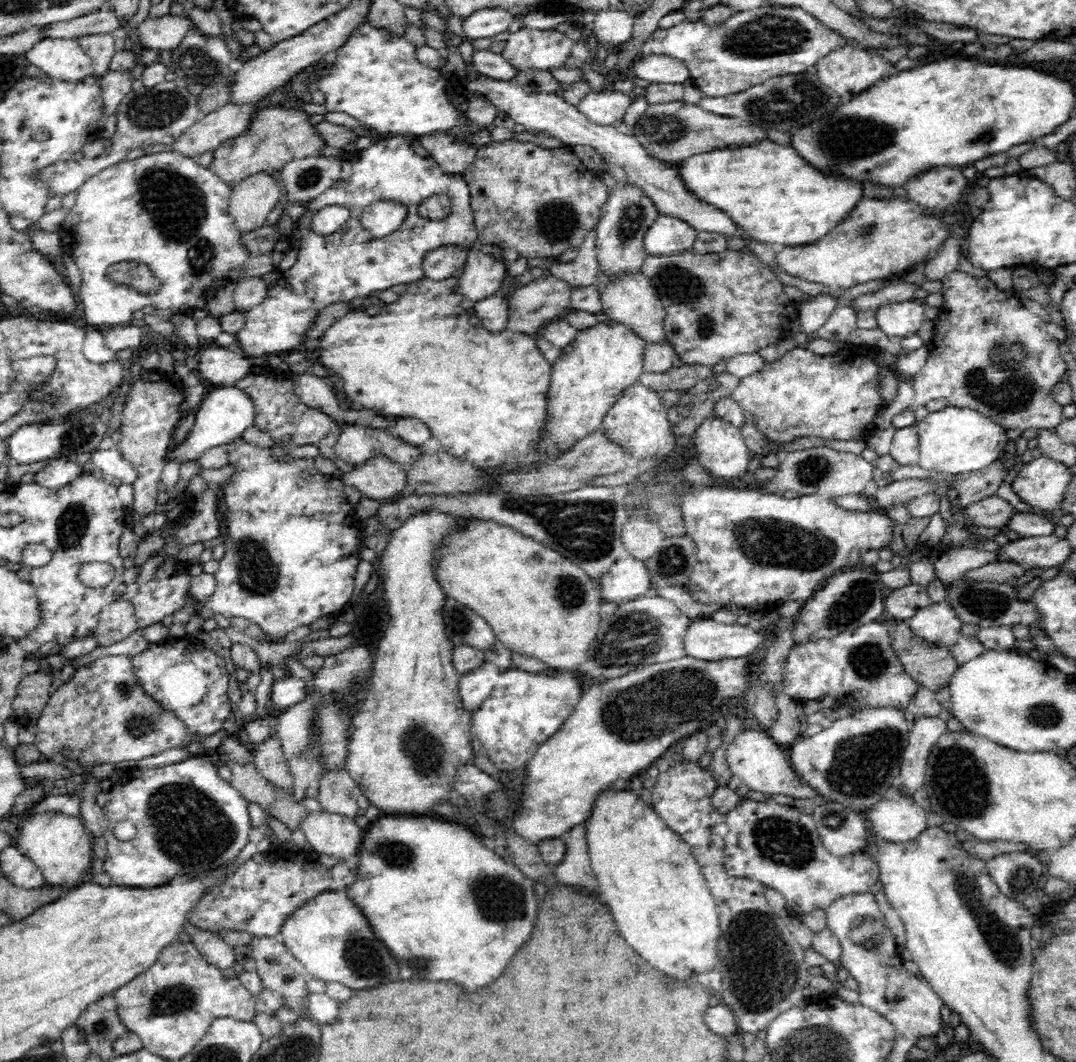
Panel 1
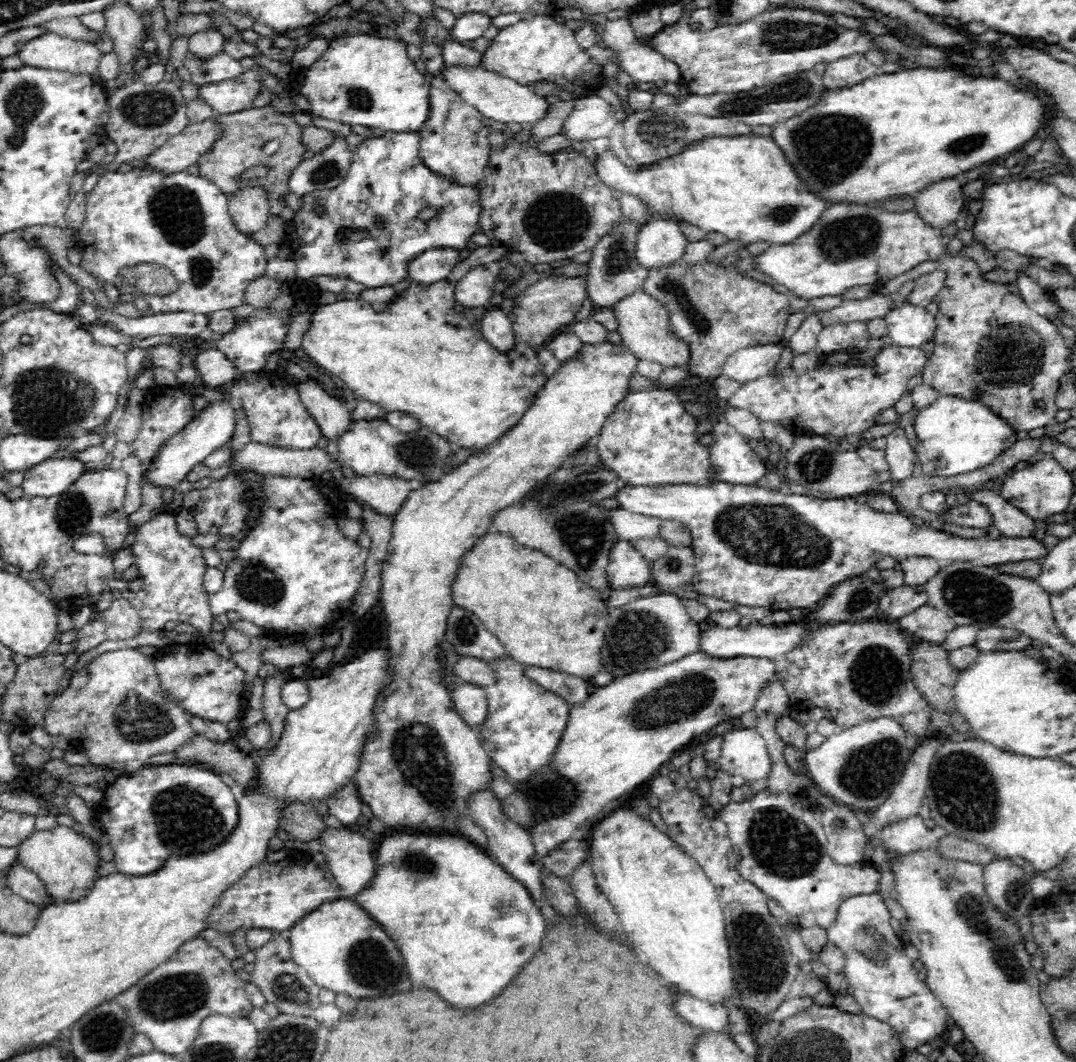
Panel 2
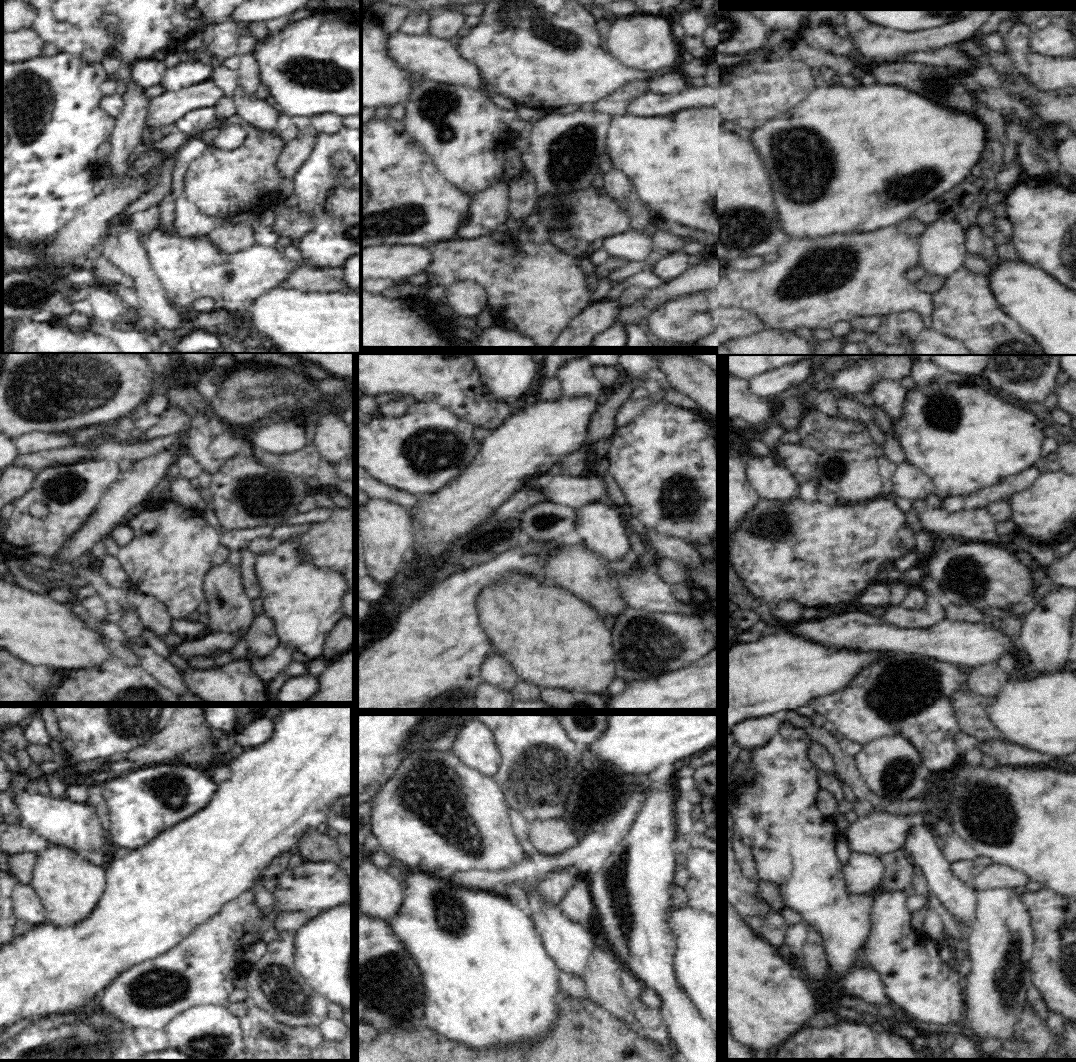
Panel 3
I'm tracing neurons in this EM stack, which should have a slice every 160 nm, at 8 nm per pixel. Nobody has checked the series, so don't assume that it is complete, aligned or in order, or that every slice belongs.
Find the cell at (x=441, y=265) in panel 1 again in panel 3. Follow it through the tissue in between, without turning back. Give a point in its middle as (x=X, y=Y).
(x=393, y=262)

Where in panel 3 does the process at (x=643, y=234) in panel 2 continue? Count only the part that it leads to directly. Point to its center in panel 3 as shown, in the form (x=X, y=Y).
(x=632, y=245)

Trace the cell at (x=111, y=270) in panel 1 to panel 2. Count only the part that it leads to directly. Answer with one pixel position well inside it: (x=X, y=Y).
(x=151, y=279)

